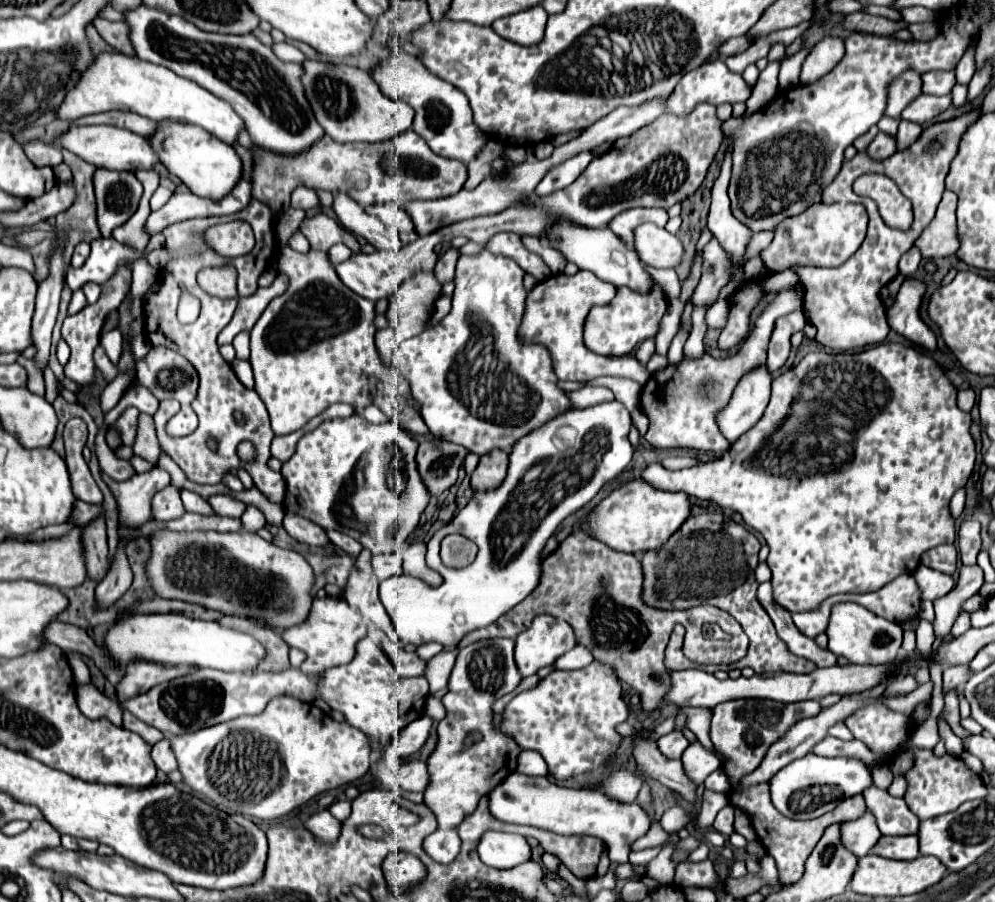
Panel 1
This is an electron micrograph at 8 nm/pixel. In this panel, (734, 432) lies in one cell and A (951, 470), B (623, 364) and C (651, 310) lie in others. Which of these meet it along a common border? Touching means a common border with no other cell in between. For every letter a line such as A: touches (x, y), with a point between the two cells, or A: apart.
A: touches (762, 414)
B: apart
C: apart

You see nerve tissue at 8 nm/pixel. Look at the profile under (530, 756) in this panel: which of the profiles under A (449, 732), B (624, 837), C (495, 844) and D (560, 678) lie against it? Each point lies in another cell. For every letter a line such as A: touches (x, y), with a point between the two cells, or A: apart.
A: touches (518, 760)
B: touches (530, 775)
C: apart
D: touches (541, 756)

